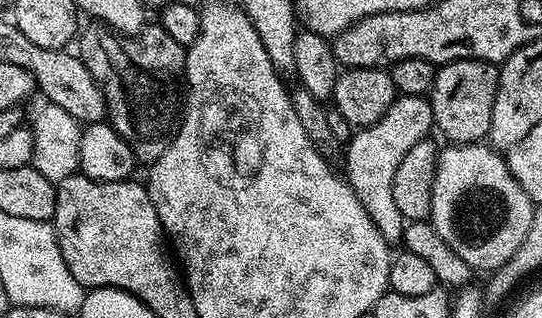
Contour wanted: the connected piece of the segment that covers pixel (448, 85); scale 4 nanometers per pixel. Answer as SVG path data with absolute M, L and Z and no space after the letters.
M462 59L439 66L432 84L430 100L435 128L454 145L475 145L483 142L490 131L490 115L494 95L498 91L499 68L490 61Z

